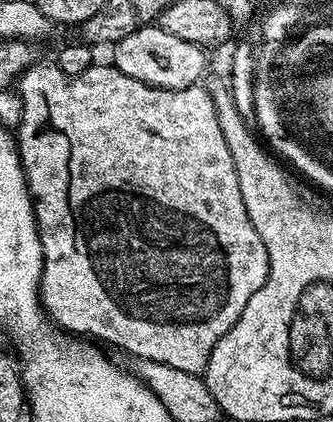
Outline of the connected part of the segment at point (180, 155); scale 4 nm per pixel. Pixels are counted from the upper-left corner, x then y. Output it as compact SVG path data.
M39 61L32 64L16 83L18 95L22 98L22 120L18 123L18 131L16 127L18 156L26 174L30 197L34 200L34 216L42 246L42 280L38 286L38 298L51 323L71 336L103 339L135 359L160 361L160 365L172 365L172 369L202 375L216 341L236 325L252 293L264 285L270 264L268 249L264 249L260 233L256 233L252 221L248 221L248 209L244 209L244 197L240 197L240 181L236 181L232 153L228 153L228 141L224 141L224 133L220 133L220 121L216 121L216 109L209 90L202 85L184 89L153 87L120 73L116 66L98 66L91 65L79 75L66 75L57 62Z

